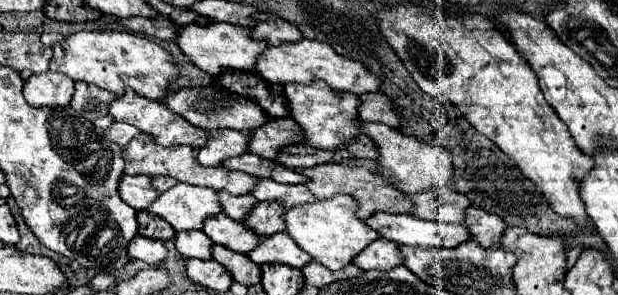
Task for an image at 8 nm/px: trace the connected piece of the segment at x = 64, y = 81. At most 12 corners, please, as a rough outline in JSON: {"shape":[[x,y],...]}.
{"shape":[[46,71],[24,83],[32,107],[68,105],[74,81]]}

